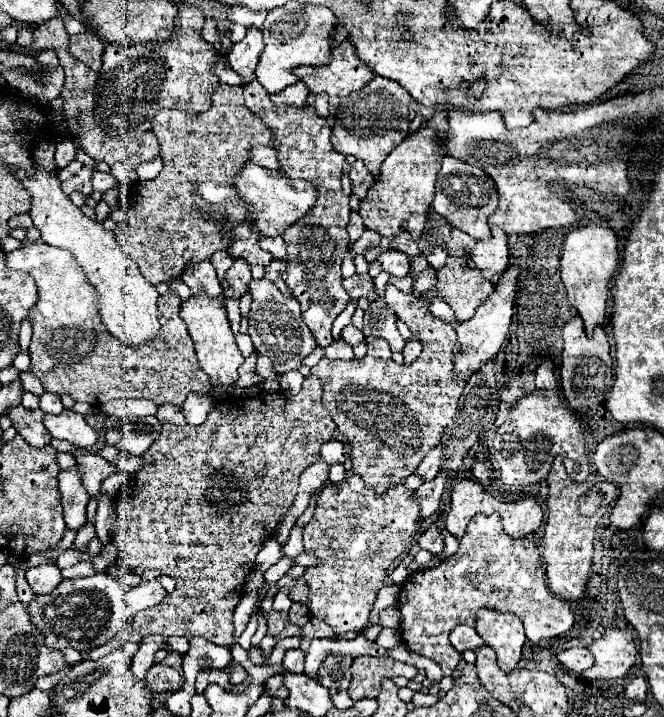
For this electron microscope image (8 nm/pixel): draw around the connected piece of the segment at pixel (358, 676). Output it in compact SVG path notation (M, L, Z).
M359 656L353 660L351 674L353 674L353 678L351 678L351 686L349 686L349 696L353 700L361 700L361 698L377 698L383 678L405 676L411 680L411 678L415 678L417 668L397 662L389 656L381 656L381 658Z

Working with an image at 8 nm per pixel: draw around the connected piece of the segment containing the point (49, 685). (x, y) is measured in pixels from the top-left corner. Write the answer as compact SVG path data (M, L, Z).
M67 666L57 673L41 677L37 680L35 686L41 690L50 692L56 686L56 684L69 673L70 669L71 666Z

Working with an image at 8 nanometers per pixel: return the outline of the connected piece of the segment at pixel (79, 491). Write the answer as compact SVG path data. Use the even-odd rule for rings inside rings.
M75 466L73 470L61 470L59 492L61 492L61 504L63 504L67 530L79 530L87 522L85 508L89 502L89 494L85 486L81 484L79 466Z

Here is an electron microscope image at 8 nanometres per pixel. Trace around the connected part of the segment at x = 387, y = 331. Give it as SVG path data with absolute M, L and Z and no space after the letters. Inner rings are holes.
M386 303L387 312L372 312L370 306L365 311L363 320L363 334L365 336L379 336L385 338L393 352L401 352L405 346L405 340L401 338L399 330L395 328L395 314Z

